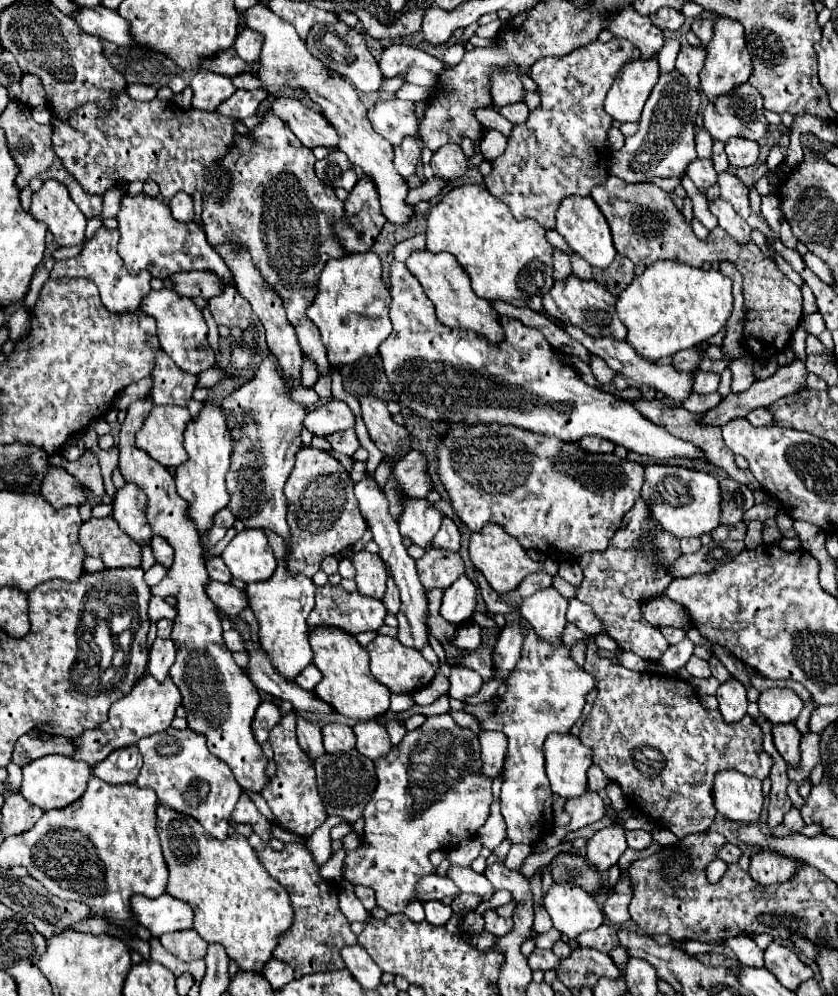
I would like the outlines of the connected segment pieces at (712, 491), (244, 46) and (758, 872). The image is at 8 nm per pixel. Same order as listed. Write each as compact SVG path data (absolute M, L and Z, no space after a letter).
M647 465L645 483L641 491L643 499L651 507L651 515L667 529L669 533L683 537L701 537L719 527L719 481L705 471L695 471L675 465Z
M245 29L243 33L237 35L235 41L235 51L239 53L241 59L245 61L257 61L259 59L259 47L263 47L263 39L259 39L259 35L255 35L255 31Z
M759 851L751 857L749 875L753 881L757 881L763 887L785 883L799 871L799 865L783 855L777 855L773 851Z

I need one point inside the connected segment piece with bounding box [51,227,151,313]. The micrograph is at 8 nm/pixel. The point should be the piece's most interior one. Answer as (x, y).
(120, 291)

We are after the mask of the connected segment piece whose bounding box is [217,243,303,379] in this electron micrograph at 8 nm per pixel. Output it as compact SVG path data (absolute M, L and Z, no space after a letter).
M229 243L229 245L219 247L217 253L223 257L223 261L227 263L227 267L231 269L233 279L235 279L235 285L239 287L241 295L251 303L253 313L255 313L255 315L259 317L259 321L263 323L265 335L267 335L267 345L269 345L271 353L275 355L275 359L277 359L281 371L283 371L283 375L289 377L289 379L299 379L299 377L301 377L301 365L303 365L303 353L301 353L301 347L299 347L295 329L291 327L291 323L289 323L287 317L285 317L283 303L281 303L279 295L275 295L275 291L271 291L271 287L263 281L263 277L259 275L259 271L257 271L255 265L251 263L251 257L249 257L247 251L235 251L235 245Z

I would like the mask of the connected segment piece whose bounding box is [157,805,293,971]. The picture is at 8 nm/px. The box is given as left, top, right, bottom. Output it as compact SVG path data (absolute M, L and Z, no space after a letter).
M163 805L157 807L157 831L169 867L167 893L193 907L193 929L207 943L221 943L241 969L259 971L271 959L277 935L293 921L285 887L263 869L257 853L243 835L231 835L227 843L221 843L191 819L191 815L171 811Z

